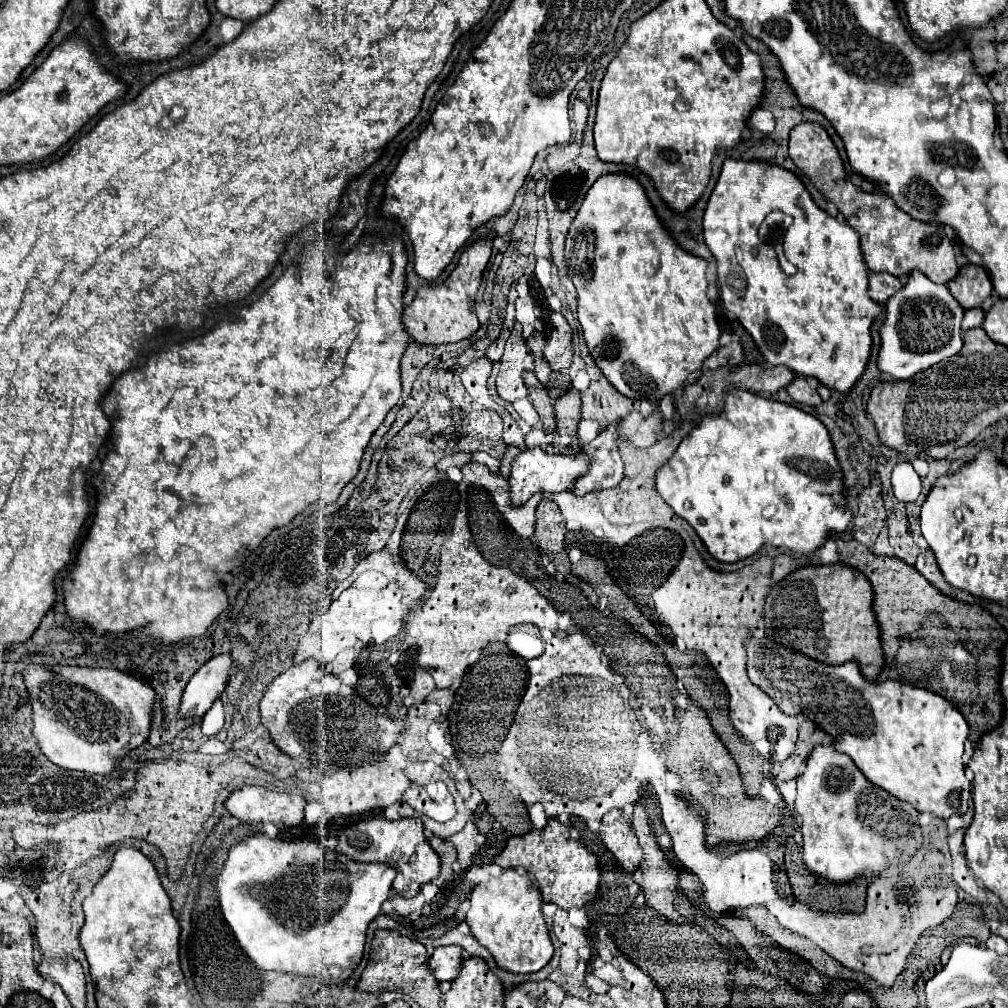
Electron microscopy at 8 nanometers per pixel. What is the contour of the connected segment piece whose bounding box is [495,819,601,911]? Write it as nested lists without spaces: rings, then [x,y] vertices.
[[[549,819],[547,827],[541,831],[533,829],[521,837],[511,837],[495,863],[503,869],[525,867],[537,879],[543,901],[555,903],[565,911],[573,907],[585,907],[589,901],[593,901],[601,877],[595,855],[587,851],[581,841],[571,839],[569,829],[557,819]]]

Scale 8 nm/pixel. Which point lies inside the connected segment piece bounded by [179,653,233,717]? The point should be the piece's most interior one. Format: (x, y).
(207, 684)

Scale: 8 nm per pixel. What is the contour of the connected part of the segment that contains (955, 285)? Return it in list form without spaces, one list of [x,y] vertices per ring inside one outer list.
[[[971,263],[961,267],[957,277],[951,279],[951,283],[947,283],[947,287],[963,309],[979,307],[983,303],[983,299],[993,293],[987,271],[979,265],[971,265]]]

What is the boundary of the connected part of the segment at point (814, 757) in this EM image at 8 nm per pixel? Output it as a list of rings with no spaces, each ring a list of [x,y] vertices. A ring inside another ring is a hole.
[[[833,747],[813,749],[805,771],[797,777],[797,811],[803,819],[803,861],[807,869],[831,883],[851,883],[857,877],[871,873],[879,875],[887,865],[909,863],[917,847],[923,845],[923,833],[919,827],[919,813],[915,807],[899,801],[881,787],[875,787],[855,767],[851,757],[835,751]]]

